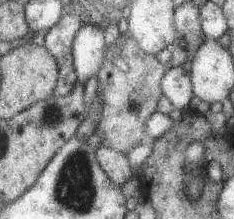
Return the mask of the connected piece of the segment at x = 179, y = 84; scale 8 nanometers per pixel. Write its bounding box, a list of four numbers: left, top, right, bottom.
[162,65,196,111]

